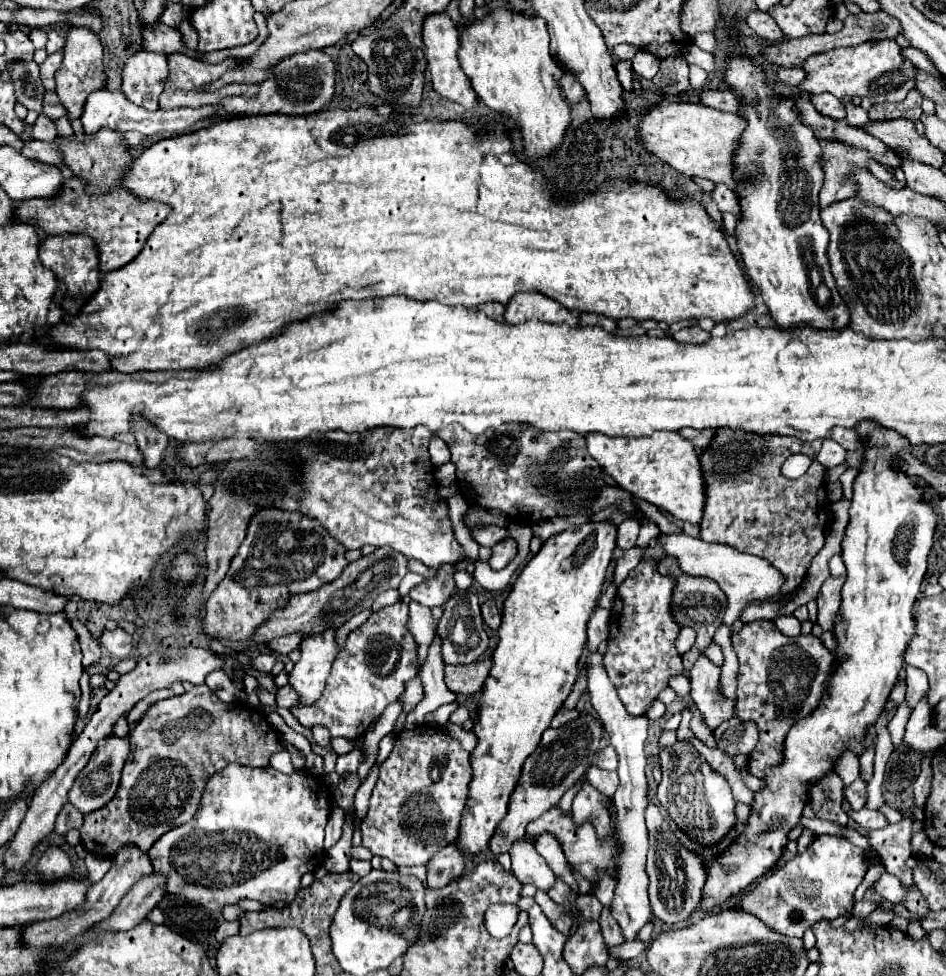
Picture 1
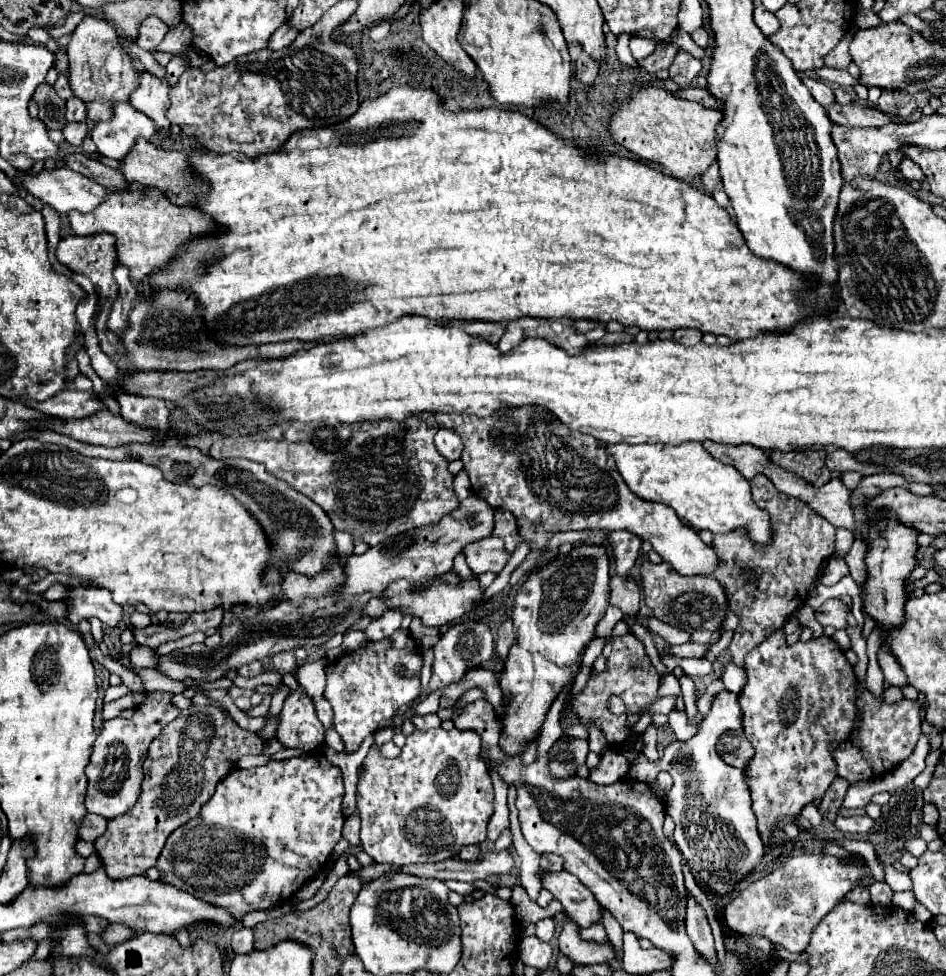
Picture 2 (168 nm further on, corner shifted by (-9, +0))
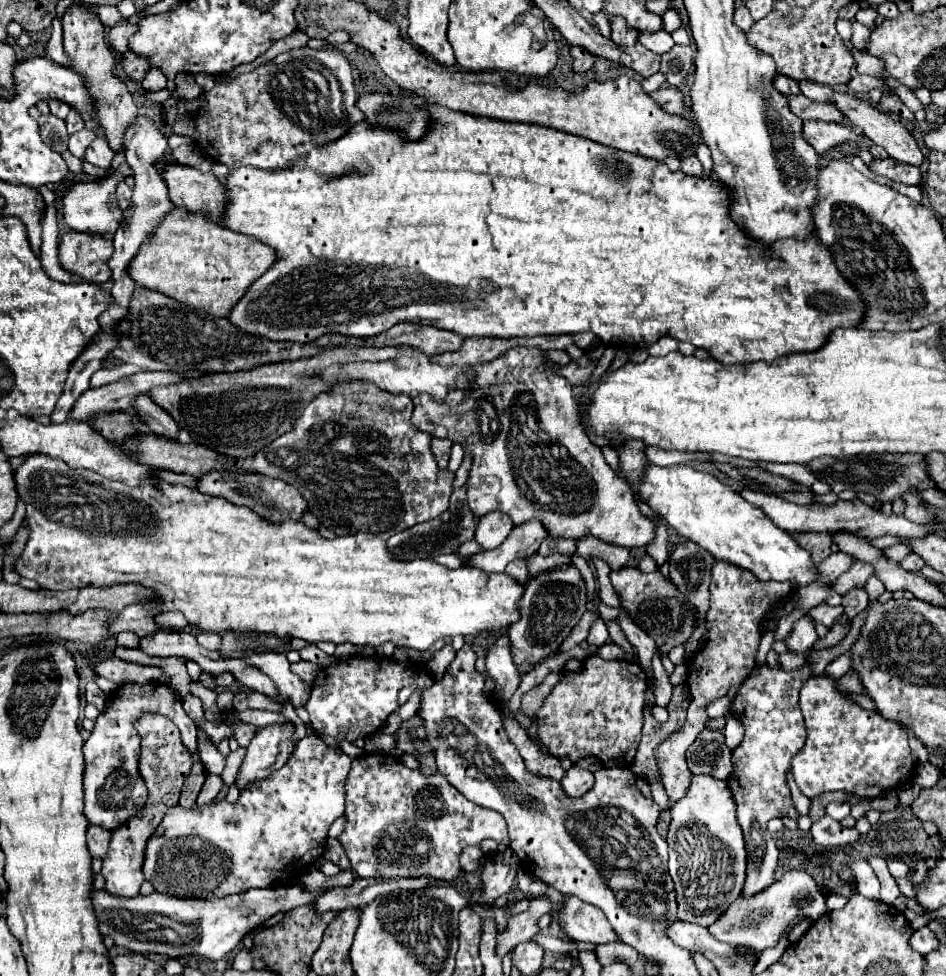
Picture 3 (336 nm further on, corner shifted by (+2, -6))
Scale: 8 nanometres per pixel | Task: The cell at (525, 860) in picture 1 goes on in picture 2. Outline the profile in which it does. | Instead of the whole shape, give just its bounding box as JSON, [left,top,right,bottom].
[542,870,600,928]

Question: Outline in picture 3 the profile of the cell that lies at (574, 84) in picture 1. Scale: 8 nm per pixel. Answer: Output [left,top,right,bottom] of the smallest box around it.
[569,46,597,74]

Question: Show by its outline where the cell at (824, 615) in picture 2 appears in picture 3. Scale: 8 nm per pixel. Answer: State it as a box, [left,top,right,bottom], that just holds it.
[785,616,817,654]

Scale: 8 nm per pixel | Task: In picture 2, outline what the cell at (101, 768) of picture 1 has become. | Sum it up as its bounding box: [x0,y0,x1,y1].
[86,692,180,818]

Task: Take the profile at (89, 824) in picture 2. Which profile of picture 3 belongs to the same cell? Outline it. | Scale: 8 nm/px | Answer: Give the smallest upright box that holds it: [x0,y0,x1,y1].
[87,826,111,860]

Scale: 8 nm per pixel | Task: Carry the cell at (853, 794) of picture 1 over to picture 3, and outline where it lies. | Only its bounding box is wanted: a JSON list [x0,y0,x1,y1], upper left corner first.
[825,802,851,820]

